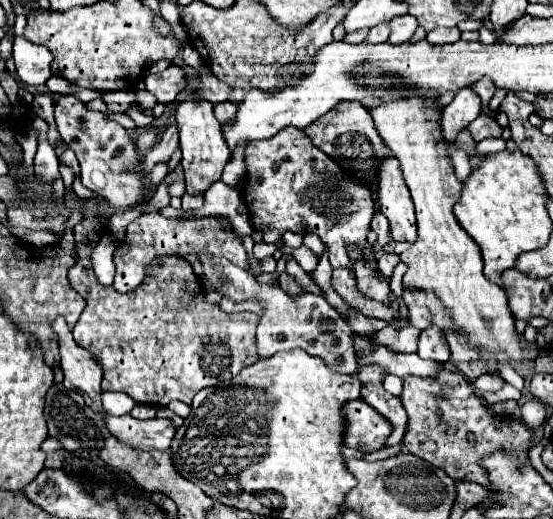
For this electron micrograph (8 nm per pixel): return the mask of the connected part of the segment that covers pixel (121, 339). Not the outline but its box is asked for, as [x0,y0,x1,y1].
[68,206,258,406]

